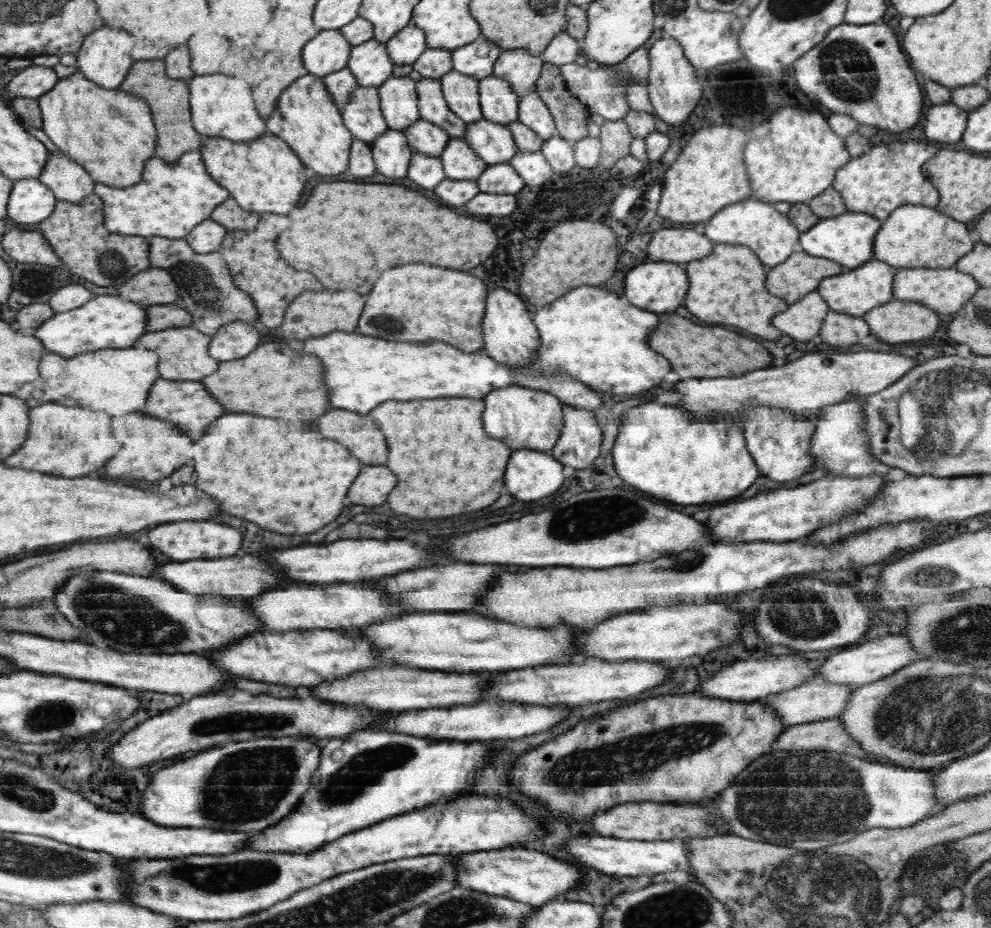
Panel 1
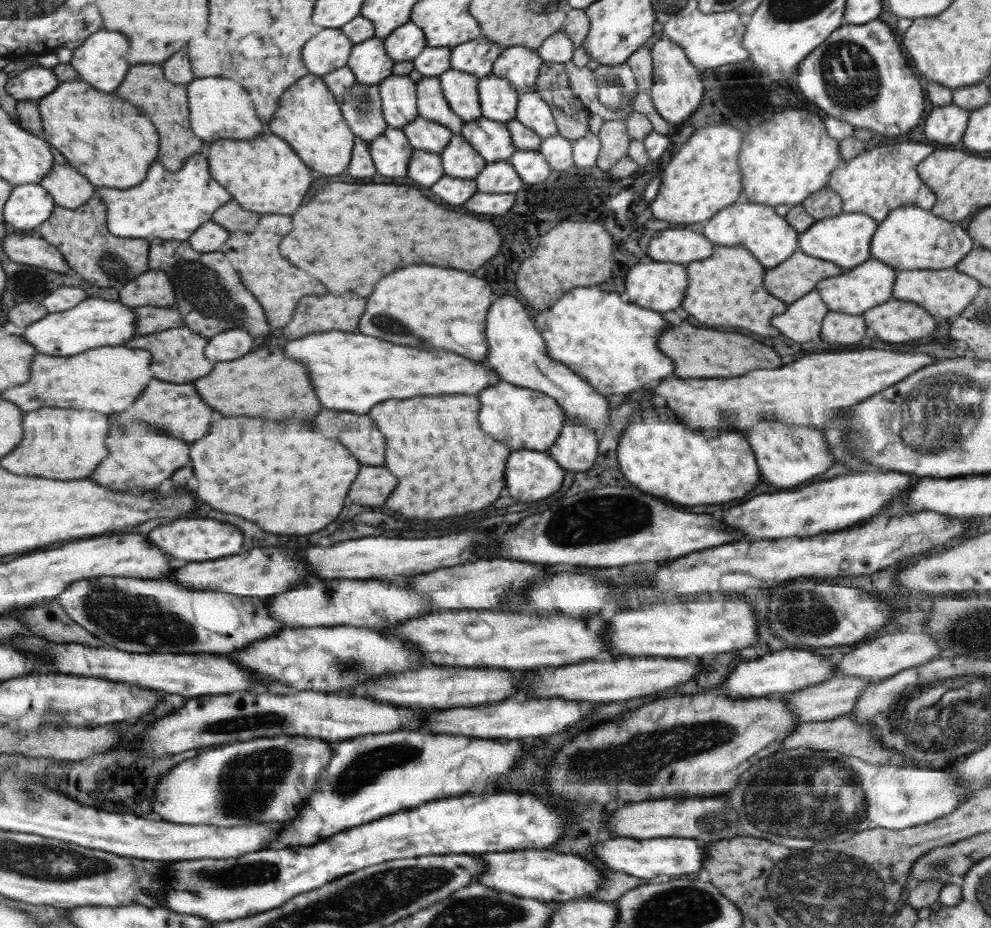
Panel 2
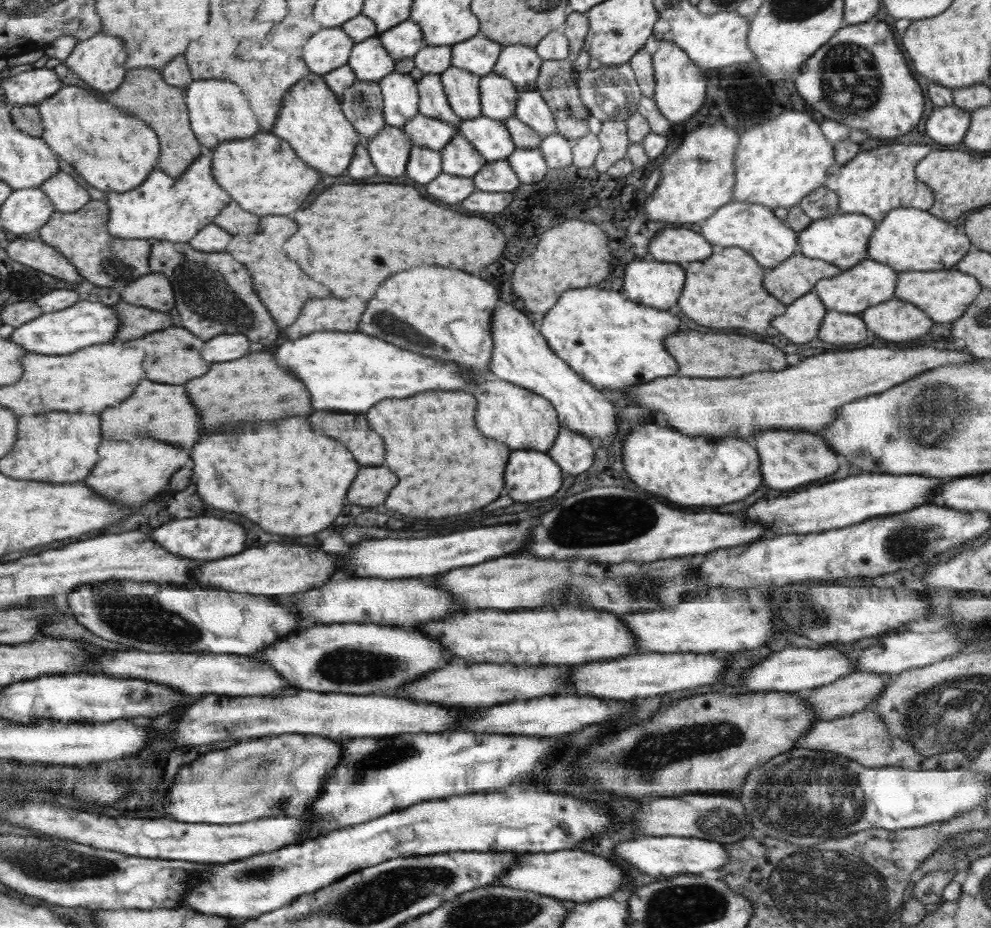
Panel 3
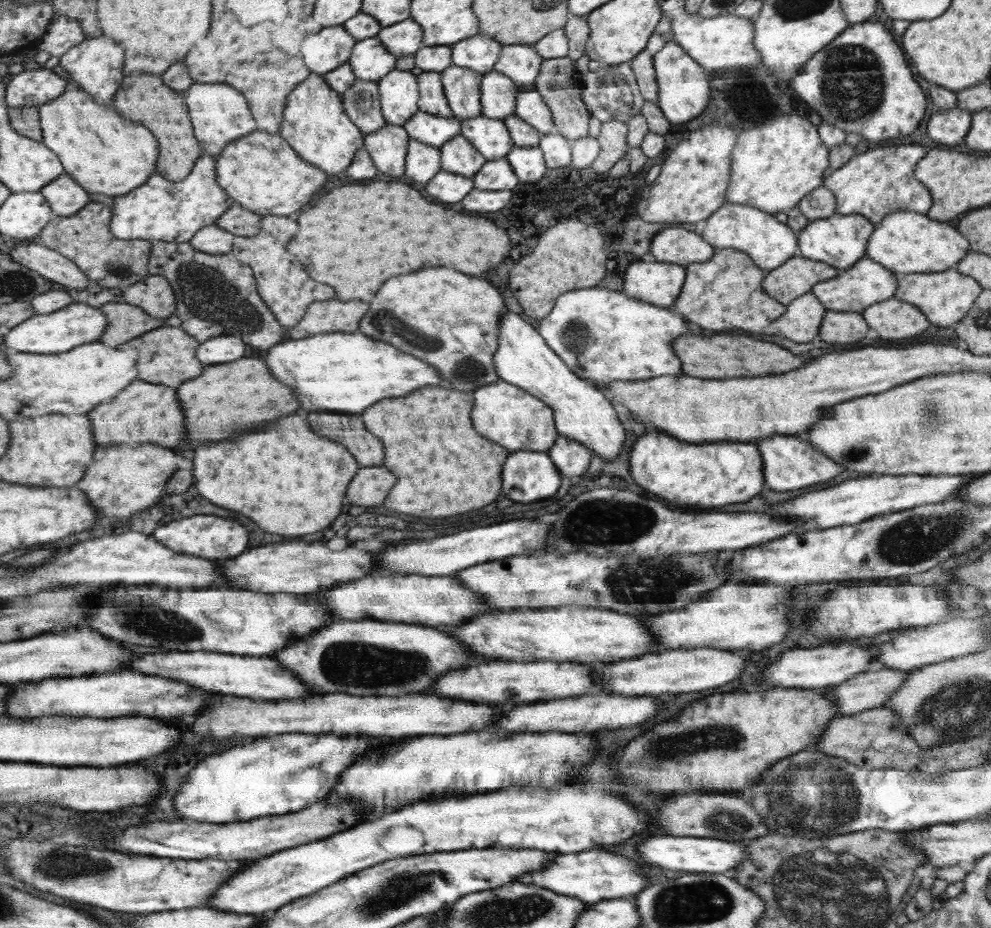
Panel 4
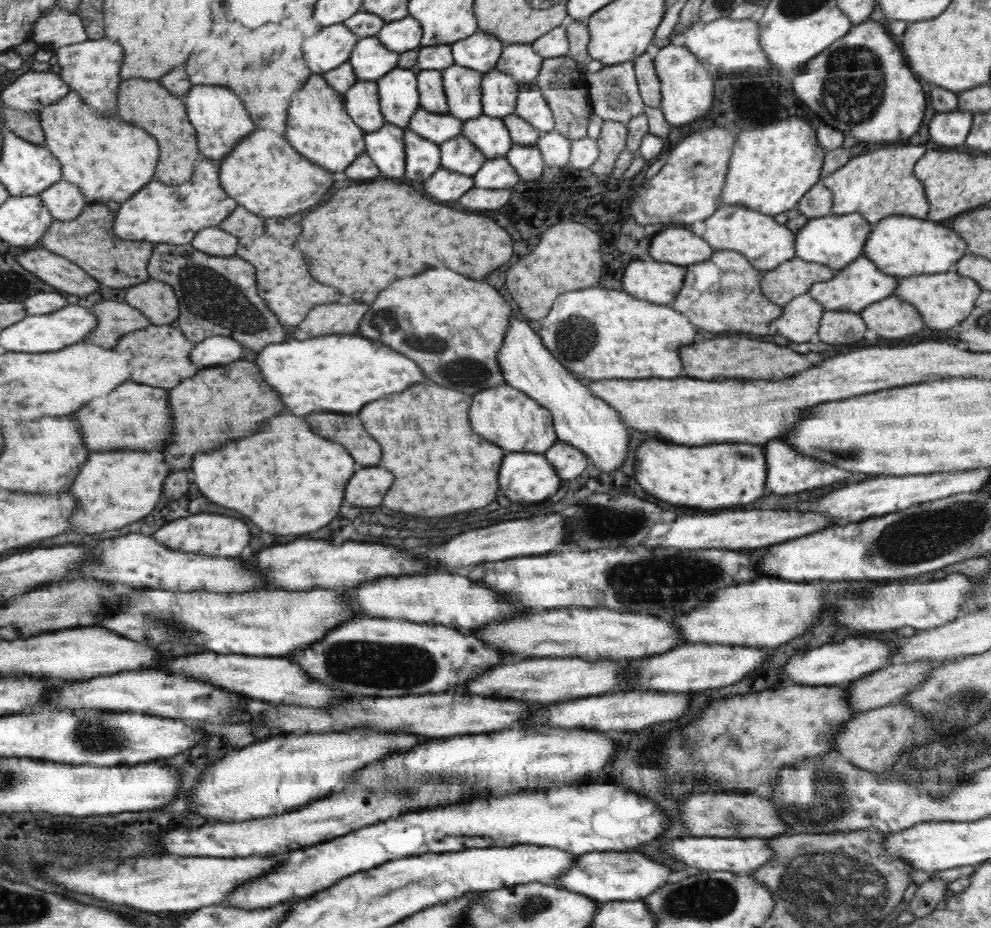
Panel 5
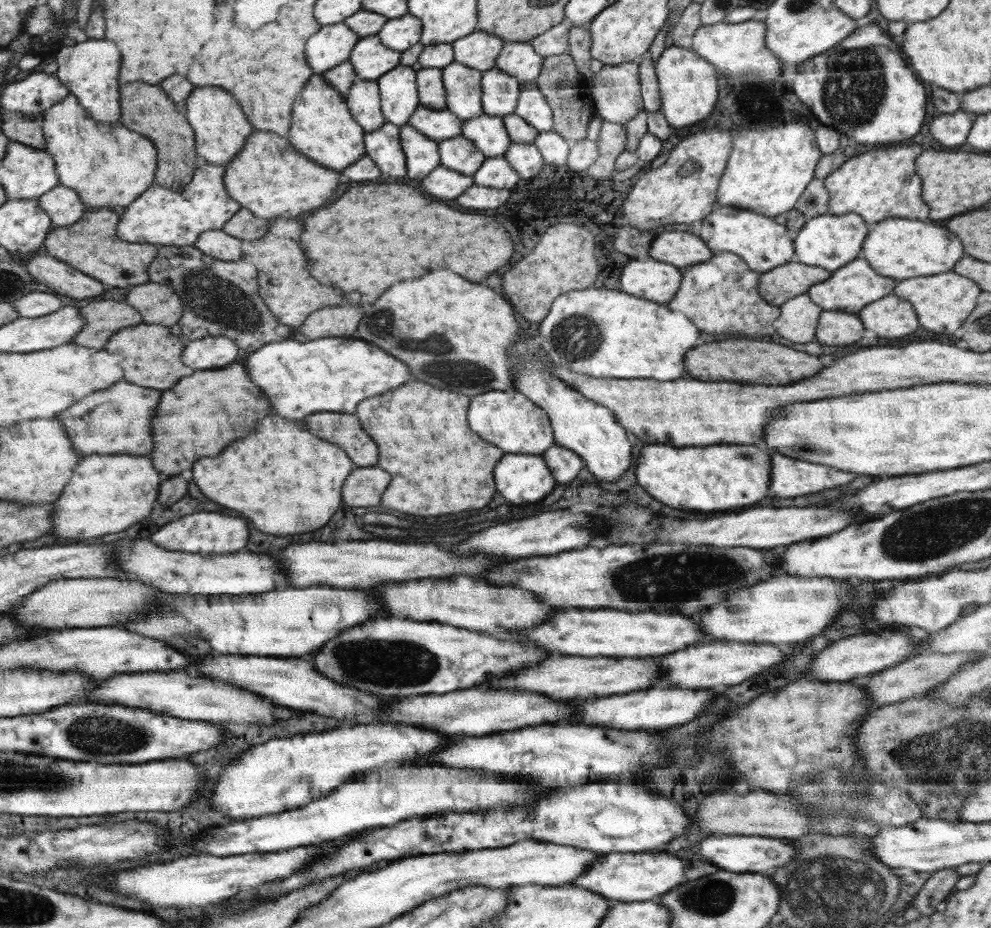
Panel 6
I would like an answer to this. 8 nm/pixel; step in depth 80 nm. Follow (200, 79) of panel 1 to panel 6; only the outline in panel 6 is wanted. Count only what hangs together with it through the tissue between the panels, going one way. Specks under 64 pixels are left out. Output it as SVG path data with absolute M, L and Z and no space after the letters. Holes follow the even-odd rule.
M196 88L186 101L186 118L196 131L196 149L200 159L214 165L228 165L228 162L241 152L251 136L252 126L242 114L238 102L220 88Z

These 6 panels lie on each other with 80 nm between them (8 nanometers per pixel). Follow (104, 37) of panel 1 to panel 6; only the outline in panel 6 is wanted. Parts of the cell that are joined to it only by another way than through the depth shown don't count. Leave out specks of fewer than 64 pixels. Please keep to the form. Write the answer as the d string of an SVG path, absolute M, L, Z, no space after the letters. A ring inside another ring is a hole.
M90 40L63 47L55 53L59 63L57 76L70 87L78 102L84 107L84 112L94 120L102 123L116 124L120 120L120 105L118 104L118 70L120 70L120 52L114 42L106 40Z

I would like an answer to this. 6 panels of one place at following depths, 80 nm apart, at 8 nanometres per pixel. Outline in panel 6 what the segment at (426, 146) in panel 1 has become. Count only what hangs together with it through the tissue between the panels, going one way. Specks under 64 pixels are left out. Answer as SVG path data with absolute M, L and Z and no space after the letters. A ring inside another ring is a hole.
M421 106L409 118L408 124L422 134L440 142L457 137L463 132L465 120L446 109L431 109Z

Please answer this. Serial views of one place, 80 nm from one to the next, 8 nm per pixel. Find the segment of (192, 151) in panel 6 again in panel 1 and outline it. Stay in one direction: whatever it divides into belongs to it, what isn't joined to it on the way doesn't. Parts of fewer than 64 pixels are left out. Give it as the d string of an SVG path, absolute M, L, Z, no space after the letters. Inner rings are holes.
M163 60L137 61L129 70L128 77L122 81L119 89L130 90L130 94L141 95L141 98L144 98L152 107L158 129L158 154L154 156L176 164L184 153L201 150L203 136L200 136L196 129L192 130L193 122L190 122L189 84L186 84L184 88L184 81L170 78ZM184 98L186 98L186 114L184 114Z

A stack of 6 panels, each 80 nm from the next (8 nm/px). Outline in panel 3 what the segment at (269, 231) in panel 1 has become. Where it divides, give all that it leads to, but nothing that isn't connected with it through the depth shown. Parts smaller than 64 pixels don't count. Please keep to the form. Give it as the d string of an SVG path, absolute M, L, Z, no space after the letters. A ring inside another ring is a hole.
M266 216L262 218L262 230L258 234L234 235L226 247L226 252L241 262L253 276L253 286L258 286L258 294L262 294L262 302L270 306L270 314L278 318L278 326L287 328L297 320L304 302L314 298L328 298L330 290L320 282L314 282L304 274L304 270L290 258L284 250L284 242L298 230L298 224L288 216Z

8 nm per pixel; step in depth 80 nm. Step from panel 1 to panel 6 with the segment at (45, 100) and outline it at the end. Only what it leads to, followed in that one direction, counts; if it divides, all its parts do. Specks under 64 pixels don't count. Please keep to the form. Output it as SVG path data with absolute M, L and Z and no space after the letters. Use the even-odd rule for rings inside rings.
M71 94L44 114L47 150L57 162L61 184L77 191L86 208L128 206L149 188L156 168L156 146L121 124L94 120Z

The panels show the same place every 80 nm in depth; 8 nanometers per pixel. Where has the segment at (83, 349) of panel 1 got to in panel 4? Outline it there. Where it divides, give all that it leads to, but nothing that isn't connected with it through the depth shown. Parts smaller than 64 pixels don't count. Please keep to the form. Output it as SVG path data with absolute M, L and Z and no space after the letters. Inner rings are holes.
M74 304L59 310L54 314L34 315L13 328L6 336L4 344L8 348L14 348L15 352L28 352L38 354L58 354L74 350L77 346L95 343L105 332L108 325L104 318L104 311L92 308L86 304Z

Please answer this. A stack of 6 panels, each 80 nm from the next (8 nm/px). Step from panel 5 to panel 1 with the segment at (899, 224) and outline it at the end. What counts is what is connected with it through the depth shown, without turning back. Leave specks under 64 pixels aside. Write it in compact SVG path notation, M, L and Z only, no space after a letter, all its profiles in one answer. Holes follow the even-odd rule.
M920 204L904 205L900 209L893 210L889 218L883 222L880 234L877 236L875 244L878 250L874 250L874 258L889 263L890 266L896 266L896 268L945 269L954 267L962 257L972 252L972 246L974 246L970 238L970 230L962 222L934 210L933 207Z

